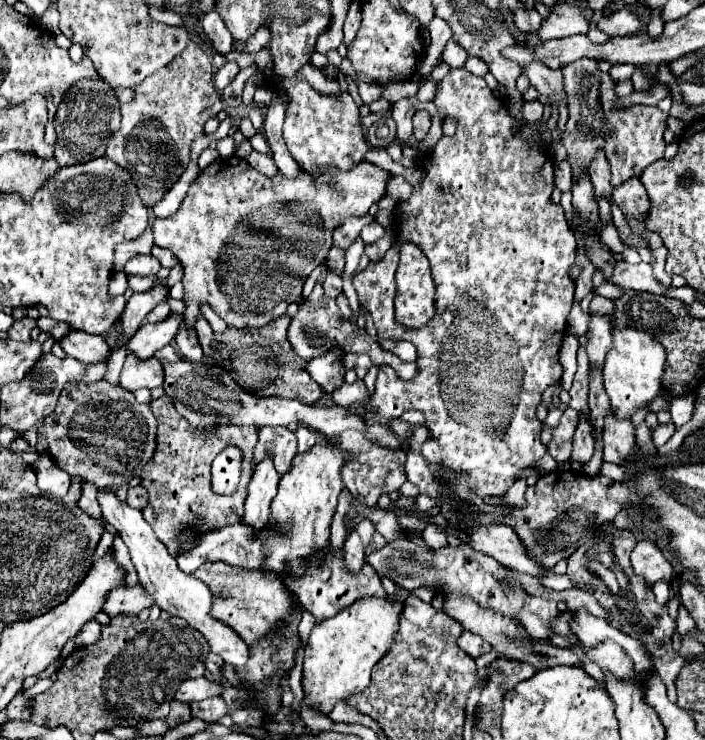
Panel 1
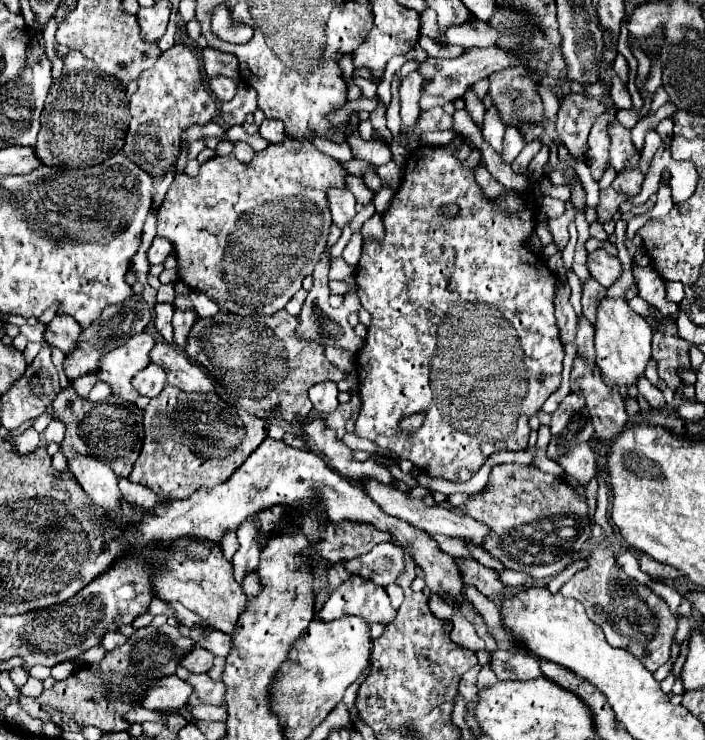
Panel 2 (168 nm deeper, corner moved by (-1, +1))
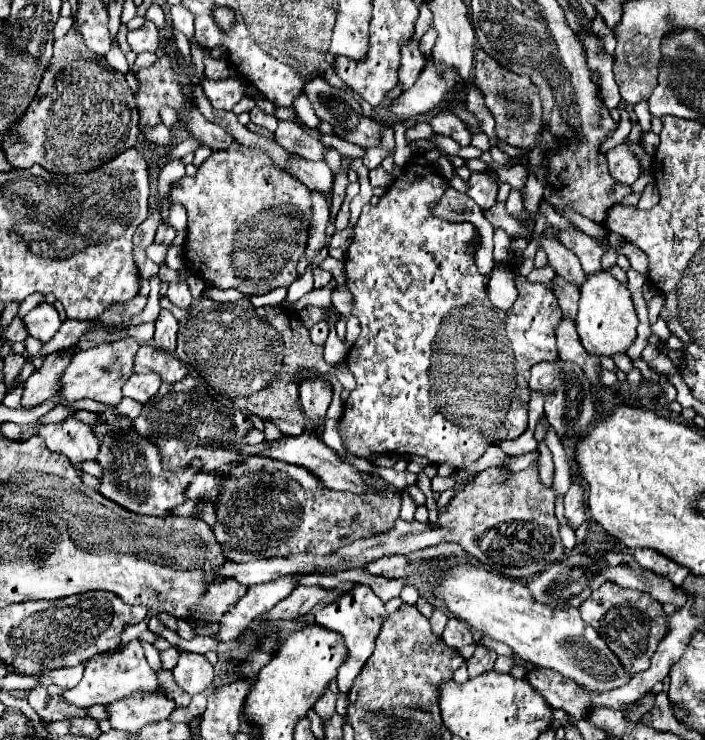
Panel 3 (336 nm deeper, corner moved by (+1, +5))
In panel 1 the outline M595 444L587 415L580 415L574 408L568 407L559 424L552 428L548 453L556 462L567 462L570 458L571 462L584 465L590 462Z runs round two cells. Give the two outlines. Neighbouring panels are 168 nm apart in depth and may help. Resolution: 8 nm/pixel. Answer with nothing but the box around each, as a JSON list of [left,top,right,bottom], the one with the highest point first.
[[548,407,579,462],[571,415,596,464]]

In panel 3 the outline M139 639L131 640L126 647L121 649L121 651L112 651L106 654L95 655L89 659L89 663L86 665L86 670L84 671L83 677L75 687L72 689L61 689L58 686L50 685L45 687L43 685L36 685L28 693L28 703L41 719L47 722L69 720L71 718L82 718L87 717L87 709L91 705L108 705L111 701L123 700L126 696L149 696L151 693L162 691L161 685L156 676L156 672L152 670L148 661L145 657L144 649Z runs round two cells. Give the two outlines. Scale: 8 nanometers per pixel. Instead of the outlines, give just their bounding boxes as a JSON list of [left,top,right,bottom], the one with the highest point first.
[[62,639,162,708],[28,685,87,722]]

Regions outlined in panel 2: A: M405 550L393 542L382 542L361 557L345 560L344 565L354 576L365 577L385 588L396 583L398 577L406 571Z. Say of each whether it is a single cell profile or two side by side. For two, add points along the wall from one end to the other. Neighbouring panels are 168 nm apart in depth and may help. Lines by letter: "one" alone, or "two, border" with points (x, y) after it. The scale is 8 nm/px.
A: one

